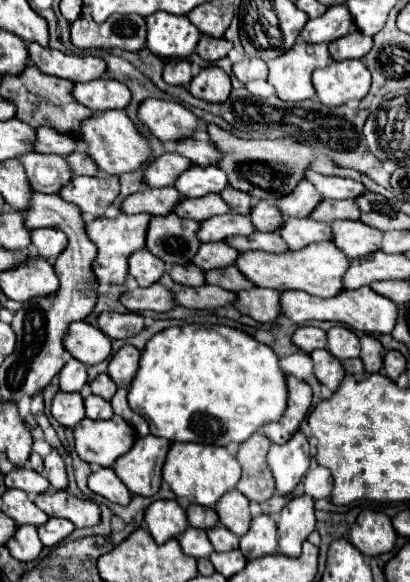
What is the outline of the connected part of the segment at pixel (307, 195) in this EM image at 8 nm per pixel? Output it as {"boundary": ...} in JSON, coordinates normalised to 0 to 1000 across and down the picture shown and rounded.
{"boundary":[[[737,309],[727,316],[727,323],[693,337],[688,344],[673,347],[673,354],[683,357],[683,364],[707,375],[707,371],[727,371],[727,375],[751,375],[756,364],[790,344],[790,337],[776,337],[776,326],[751,313]]]}

